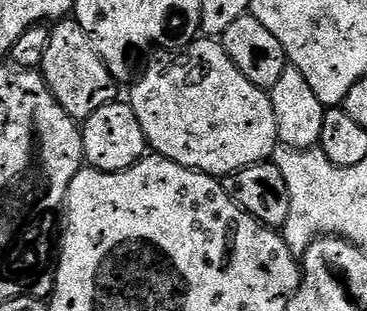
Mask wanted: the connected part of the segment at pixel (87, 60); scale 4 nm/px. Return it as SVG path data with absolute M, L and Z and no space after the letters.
M73 18L63 19L50 28L48 50L44 50L44 62L40 71L59 106L79 122L96 114L100 106L115 99L116 81L112 78L108 66L104 66L88 34Z

